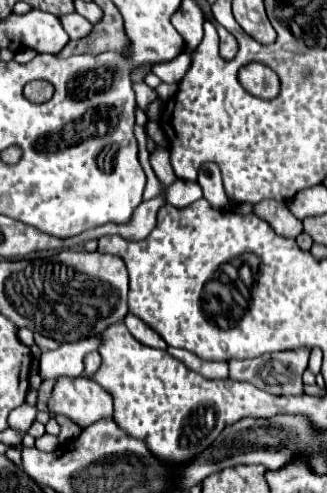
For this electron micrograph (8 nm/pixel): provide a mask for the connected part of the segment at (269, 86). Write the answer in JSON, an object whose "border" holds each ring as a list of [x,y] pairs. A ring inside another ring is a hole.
{"border":[[[248,63],[238,71],[238,81],[240,85],[254,97],[260,99],[272,99],[276,97],[280,83],[276,73],[260,63]]]}

